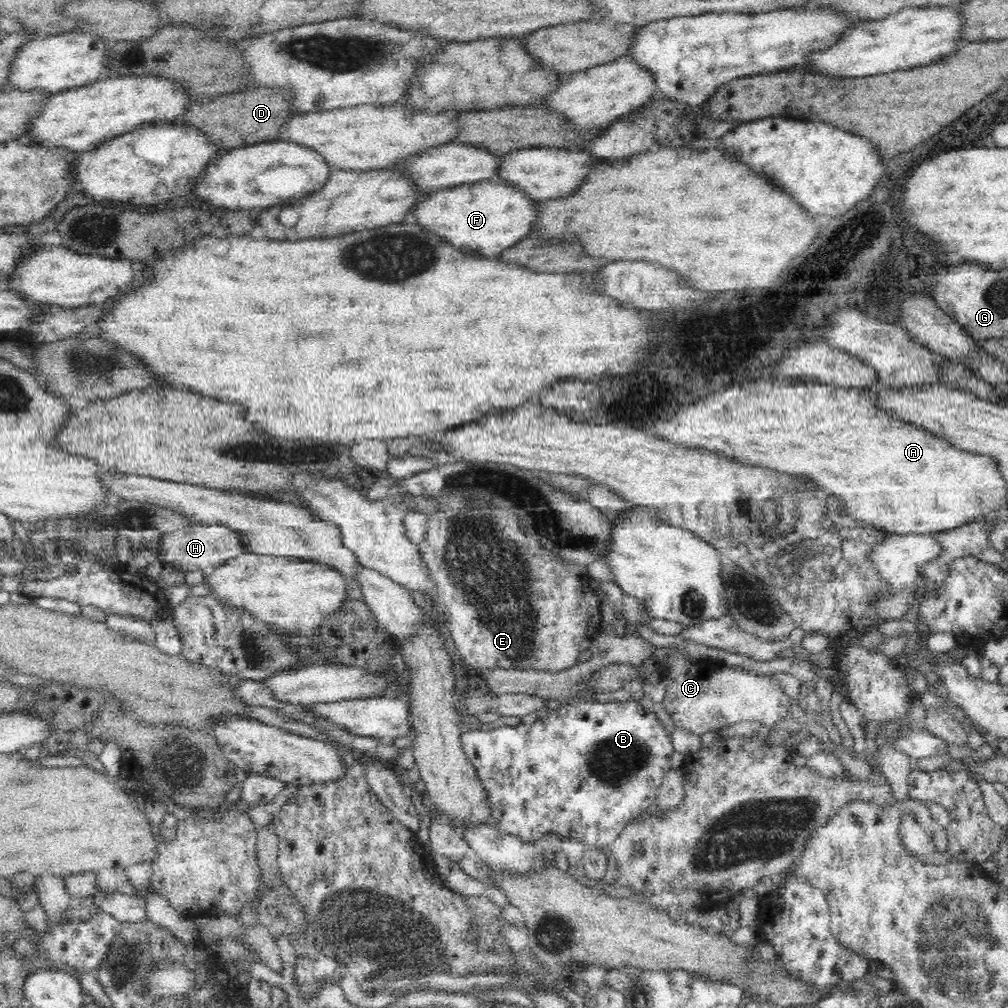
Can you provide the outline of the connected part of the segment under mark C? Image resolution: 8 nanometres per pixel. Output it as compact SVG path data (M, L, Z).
M675 642L672 643L671 646L668 647L668 655L664 655L660 660L657 661L657 665L667 666L666 671L662 673L660 682L662 686L664 686L664 709L666 709L666 713L670 717L670 720L675 724L675 727L678 729L682 729L688 733L692 734L706 734L707 732L718 732L724 727L731 727L733 724L738 722L760 722L762 726L774 726L776 722L780 722L780 720L784 720L784 716L788 714L788 708L790 708L790 704L792 704L792 700L790 696L786 694L786 691L782 689L780 686L780 681L776 679L776 677L772 675L754 675L750 671L746 671L745 669L739 666L729 666L714 660L701 660L695 661L694 659L690 659L689 655L682 655L680 652L671 652L671 647L675 646Z

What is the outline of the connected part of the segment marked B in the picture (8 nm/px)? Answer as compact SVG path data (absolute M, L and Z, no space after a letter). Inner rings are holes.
M572 700L558 710L549 710L548 722L536 720L534 724L496 725L490 732L464 732L461 748L487 790L492 817L502 831L532 843L540 843L544 834L555 832L562 840L576 840L600 849L608 848L628 823L654 805L658 788L672 770L672 754L676 752L658 714L648 712L634 700Z

